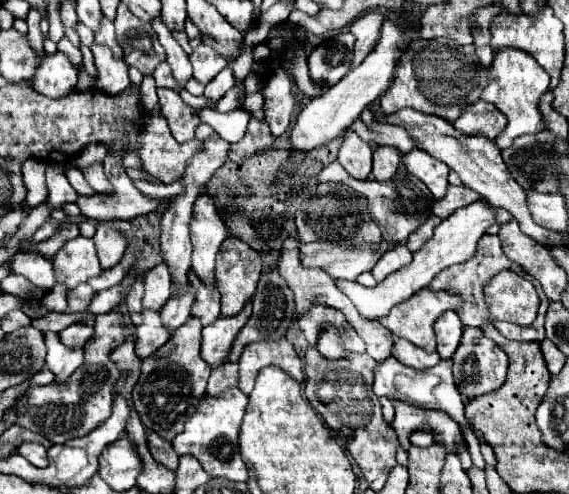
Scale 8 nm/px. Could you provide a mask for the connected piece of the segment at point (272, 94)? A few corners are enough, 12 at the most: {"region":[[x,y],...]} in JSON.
{"region":[[283,68],[261,90],[273,136],[291,124],[293,80]]}

